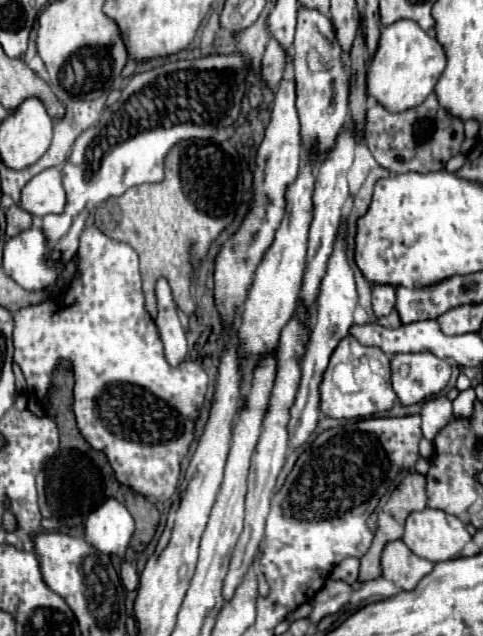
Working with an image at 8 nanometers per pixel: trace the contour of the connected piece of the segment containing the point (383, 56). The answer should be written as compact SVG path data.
M398 20L380 30L378 48L366 70L366 92L388 112L404 112L422 104L434 90L442 70L446 66L444 48L430 38L414 20Z

